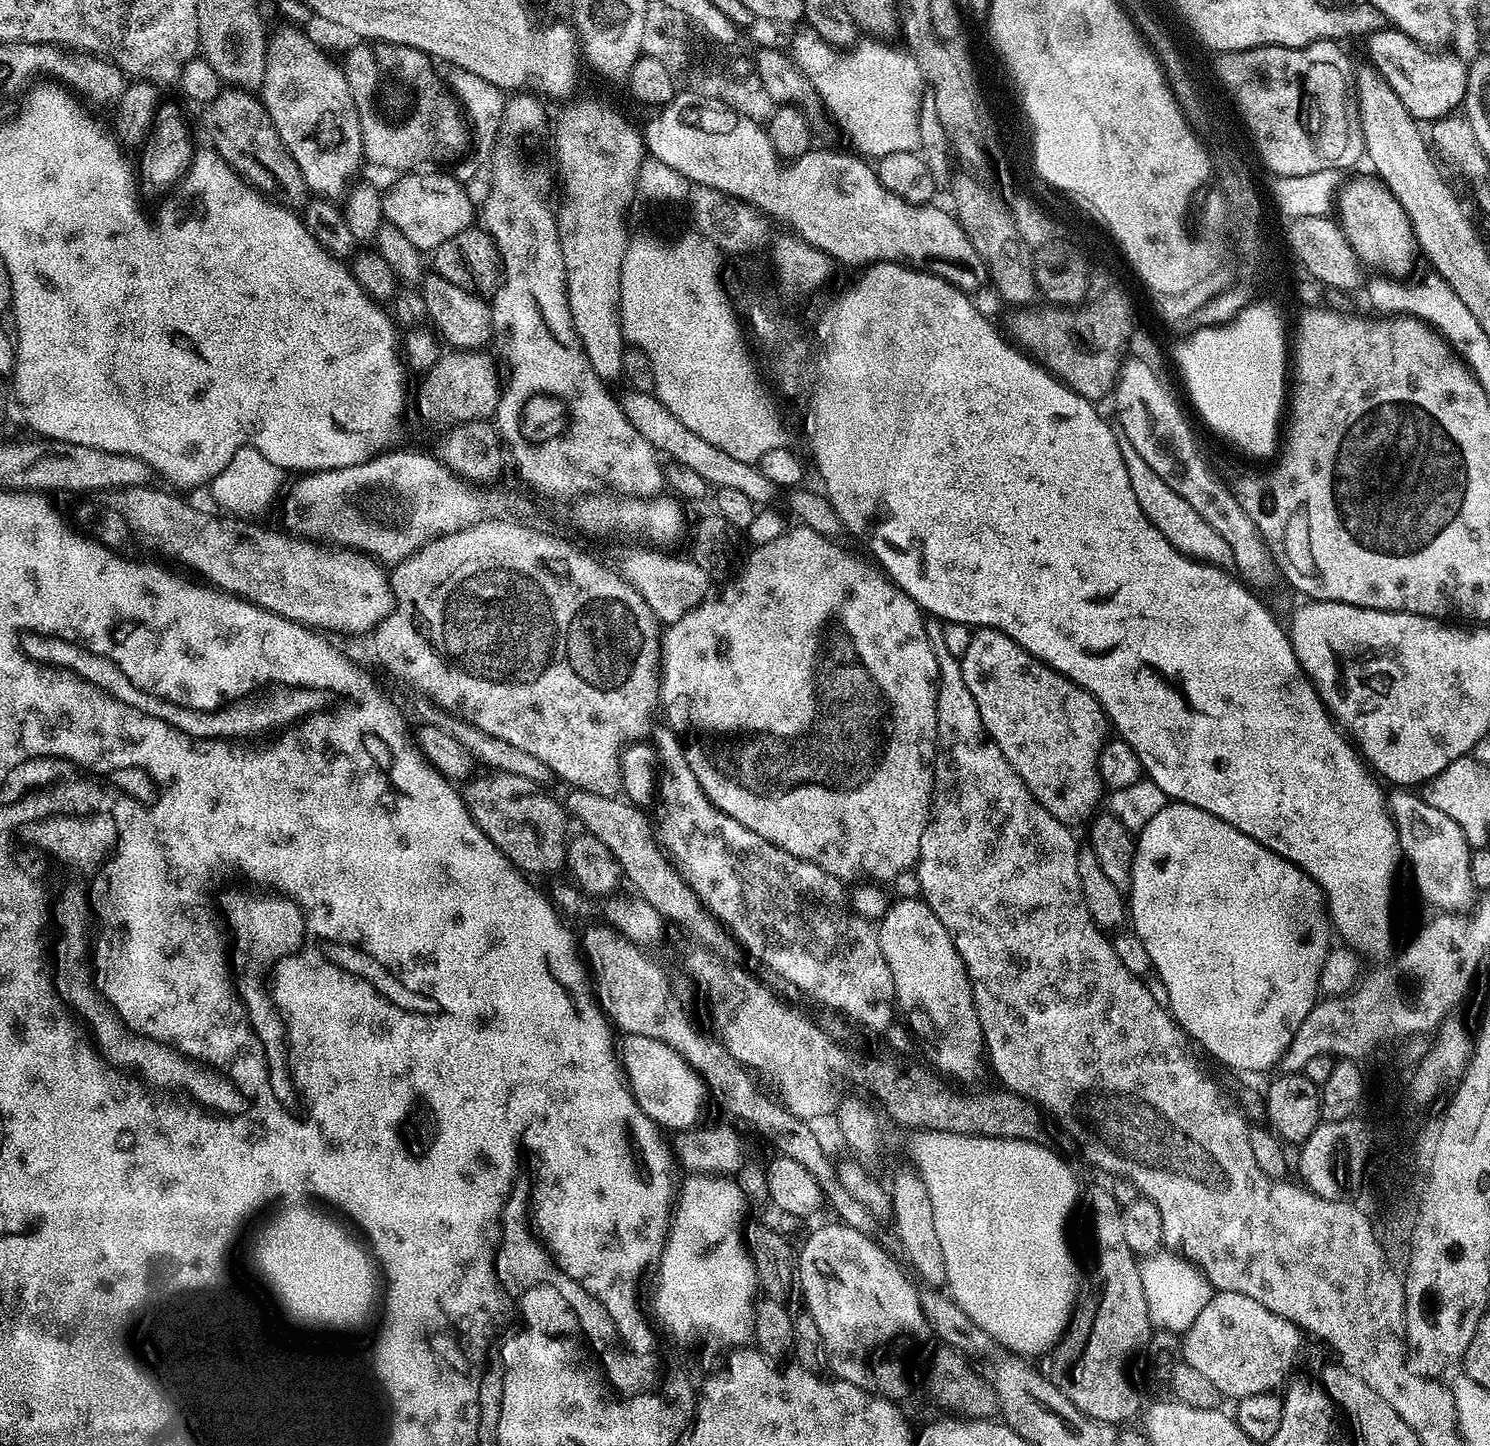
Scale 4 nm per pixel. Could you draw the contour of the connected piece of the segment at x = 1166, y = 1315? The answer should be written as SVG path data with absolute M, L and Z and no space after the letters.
M1157 1250L1147 1257L1148 1260L1139 1265L1140 1281L1144 1287L1144 1298L1148 1303L1148 1319L1152 1321L1157 1329L1167 1330L1173 1334L1184 1334L1199 1314L1200 1308L1206 1306L1214 1295L1207 1278L1200 1272L1195 1264L1171 1250Z

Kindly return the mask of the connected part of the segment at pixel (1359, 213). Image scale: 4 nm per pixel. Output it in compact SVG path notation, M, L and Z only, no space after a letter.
M1375 175L1360 176L1338 192L1338 223L1349 246L1361 265L1381 268L1392 276L1404 276L1418 258L1416 235L1406 210L1394 198L1391 190Z

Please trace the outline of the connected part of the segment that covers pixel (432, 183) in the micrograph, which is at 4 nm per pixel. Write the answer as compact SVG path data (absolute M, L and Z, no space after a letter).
M412 170L401 175L392 189L383 193L381 210L383 219L402 230L421 253L431 253L446 238L454 238L462 230L473 227L472 200L468 188L448 172Z

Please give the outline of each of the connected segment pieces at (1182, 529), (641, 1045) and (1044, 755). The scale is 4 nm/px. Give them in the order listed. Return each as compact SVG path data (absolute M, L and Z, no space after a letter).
M1117 431L1116 438L1118 440L1118 450L1122 452L1124 465L1126 466L1126 474L1129 475L1130 486L1134 498L1138 498L1138 506L1146 514L1149 523L1153 524L1159 532L1164 535L1168 544L1174 545L1177 552L1181 552L1183 556L1201 562L1224 562L1231 557L1231 548L1227 542L1223 540L1221 534L1214 530L1213 526L1202 520L1201 515L1197 513L1186 502L1185 498L1179 497L1178 494L1166 486L1162 482L1162 478L1147 466L1135 453L1133 446L1130 444L1126 434Z
M627 1034L619 1041L618 1055L628 1082L641 1110L661 1129L695 1129L701 1122L704 1103L709 1103L710 1093L704 1079L692 1068L674 1046L646 1038L642 1034Z
M976 628L966 652L958 659L962 679L970 694L974 694L974 702L978 706L978 714L982 718L988 739L993 740L999 750L1002 750L1006 762L1010 762L1034 799L1063 824L1076 826L1079 820L1084 820L1089 815L1088 820L1097 811L1096 803L1100 800L1100 792L1102 793L1098 758L1104 741L1110 736L1110 725L1104 715L1104 707L1092 697L1087 688L1078 686L1062 673L1055 672L1050 665L1031 656L1025 648L1018 646L1018 642L1014 642L997 628Z

